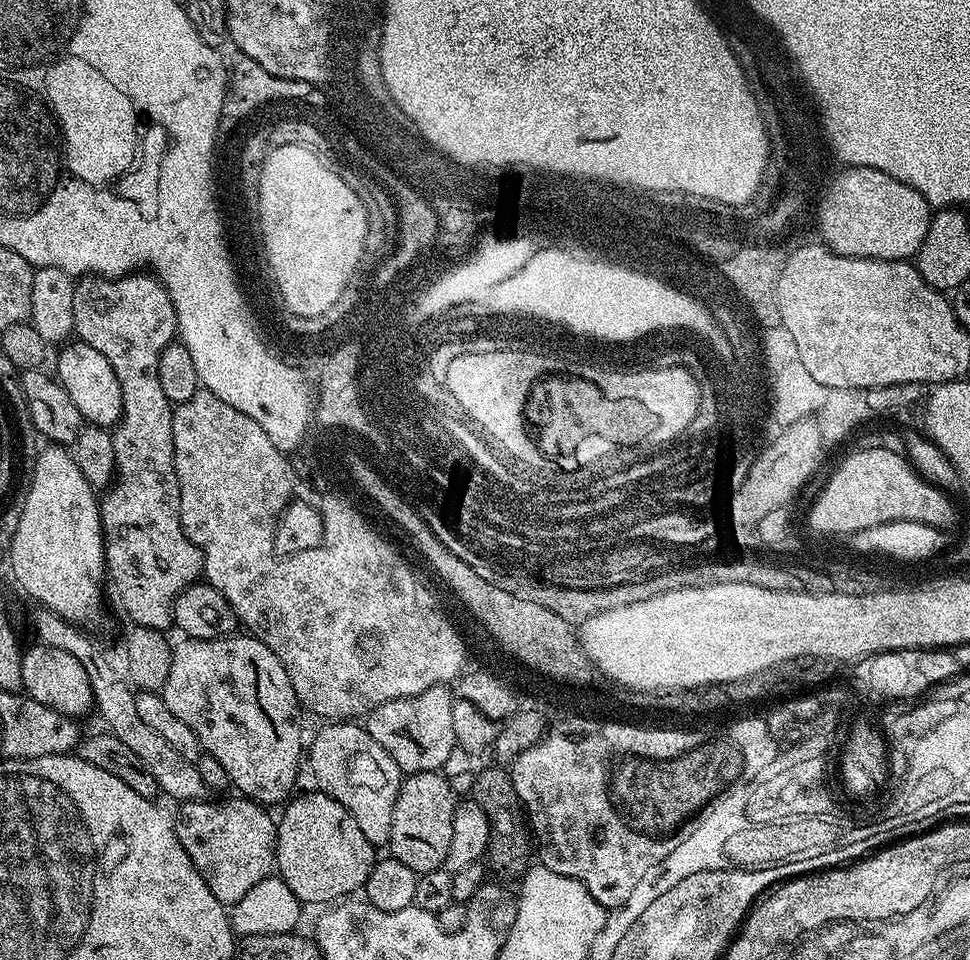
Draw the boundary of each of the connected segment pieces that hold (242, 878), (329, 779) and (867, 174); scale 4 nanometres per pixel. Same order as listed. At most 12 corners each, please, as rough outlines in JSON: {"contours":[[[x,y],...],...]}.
{"contours":[[[235,798],[200,825],[179,805],[176,836],[225,906],[270,874],[275,819]],[[356,722],[310,740],[315,787],[387,845],[400,767]],[[845,167],[820,200],[828,249],[915,257],[933,209],[873,168]]]}

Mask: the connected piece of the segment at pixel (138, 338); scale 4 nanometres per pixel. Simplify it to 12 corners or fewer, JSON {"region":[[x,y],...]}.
{"region":[[144,270],[75,285],[75,335],[122,386],[99,501],[110,596],[168,630],[204,556],[180,525],[158,358],[172,294]]}

